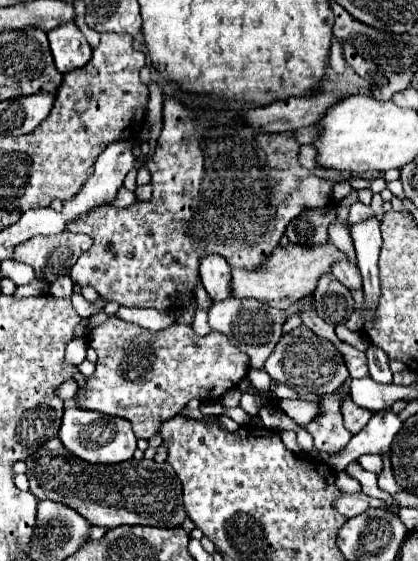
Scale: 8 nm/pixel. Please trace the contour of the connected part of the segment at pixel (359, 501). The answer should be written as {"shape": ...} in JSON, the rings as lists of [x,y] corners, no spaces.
{"shape":[[[362,492],[360,494],[342,494],[340,500],[336,500],[336,510],[340,514],[344,514],[346,518],[360,516],[368,508],[386,508],[388,512],[398,516],[398,508],[396,506],[390,506],[384,500],[378,500],[378,498],[370,498],[370,496],[362,494]]]}

